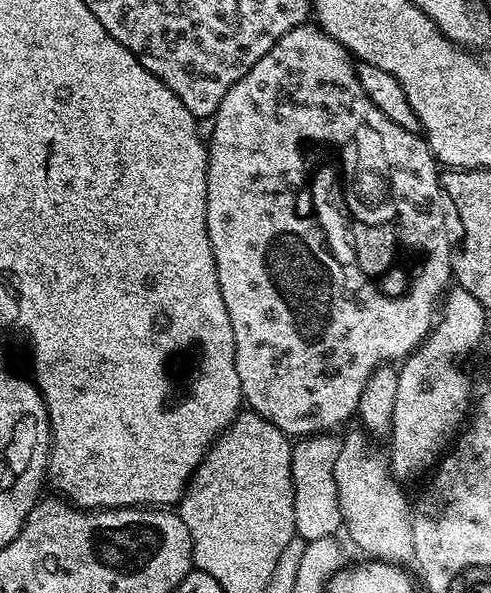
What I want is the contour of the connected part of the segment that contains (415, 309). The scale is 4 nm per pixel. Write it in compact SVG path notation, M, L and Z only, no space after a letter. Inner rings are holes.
M303 24L292 28L292 32L288 32L284 37L277 42L264 56L260 56L260 60L256 60L256 64L252 64L252 68L249 72L240 79L236 84L232 84L232 88L228 88L228 96L224 96L224 100L220 104L216 118L216 132L213 133L210 142L208 143L208 161L206 163L206 179L208 180L208 192L206 193L206 223L208 224L208 240L212 244L212 252L214 253L214 259L216 260L216 272L218 273L218 279L220 280L220 296L224 296L224 308L228 308L228 316L232 320L232 336L234 337L234 363L236 364L236 376L240 376L240 388L242 389L242 396L245 405L249 407L253 413L264 416L264 420L268 420L272 424L276 424L276 428L280 428L280 432L284 432L291 439L299 440L309 438L311 435L325 435L327 432L334 432L338 429L337 426L342 426L350 417L354 418L358 414L358 405L360 404L360 392L364 392L364 384L368 384L368 376L372 376L372 372L378 366L384 366L387 364L397 363L399 360L405 360L411 353L423 341L425 341L428 333L431 331L431 327L434 326L436 321L436 311L440 306L440 299L446 294L448 287L452 282L452 245L450 246L450 229L455 229L458 223L458 213L456 212L456 204L452 204L452 200L444 192L442 187L442 179L440 177L440 166L436 161L434 153L430 151L430 147L427 146L425 137L419 136L413 130L405 130L400 128L400 124L392 124L392 120L388 120L388 116L384 116L384 112L380 112L380 108L376 108L376 104L372 104L372 100L368 100L368 96L364 92L364 88L360 88L360 80L358 79L358 72L356 69L355 59L352 57L349 50L344 49L336 40L332 40L332 36L328 36L318 27L316 24ZM392 166L424 166L424 168L418 168L418 170L396 170ZM332 186L338 186L338 190L342 192L342 196L352 204L356 216L358 216L358 222L360 224L374 224L374 222L380 222L384 218L384 226L410 226L406 228L408 234L404 238L396 238L396 240L402 240L402 254L392 254L390 256L390 270L380 270L380 272L366 272L366 270L358 270L356 274L350 274L350 278L346 276L346 272L342 272L340 266L336 266L332 260L324 260L322 262L322 282L316 282L316 276L314 276L314 266L312 260L300 260L300 254L294 254L294 256L282 256L278 252L278 234L282 232L284 236L284 248L286 248L286 242L288 242L288 236L294 232L294 218L276 218L276 212L282 212L282 208L290 202L296 202L296 204L306 204L308 202L308 196L316 190L322 190L322 188L332 188Z

